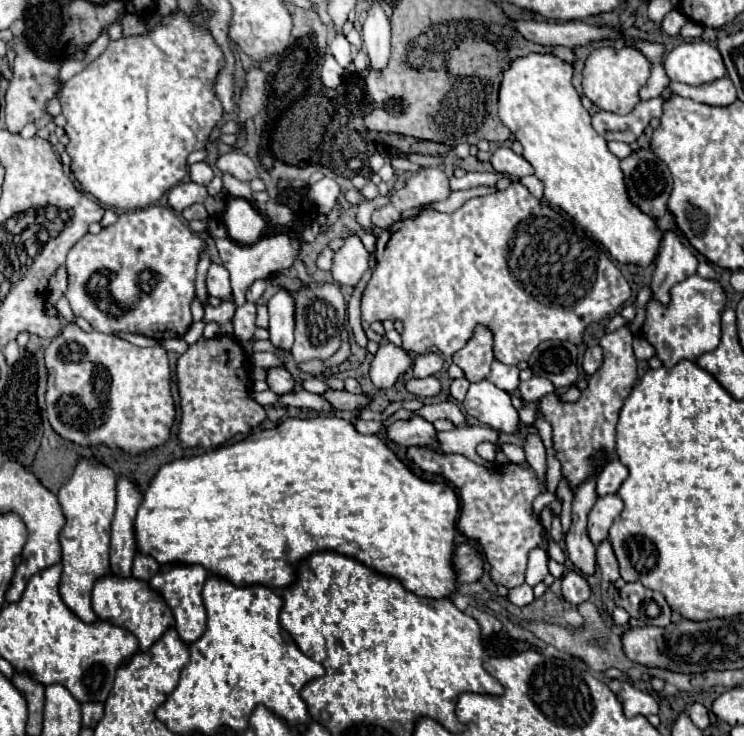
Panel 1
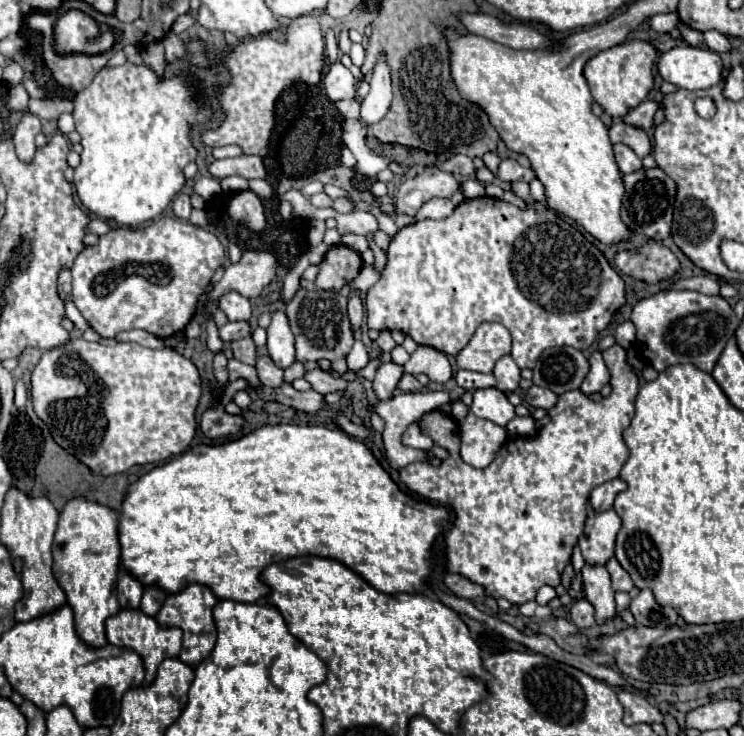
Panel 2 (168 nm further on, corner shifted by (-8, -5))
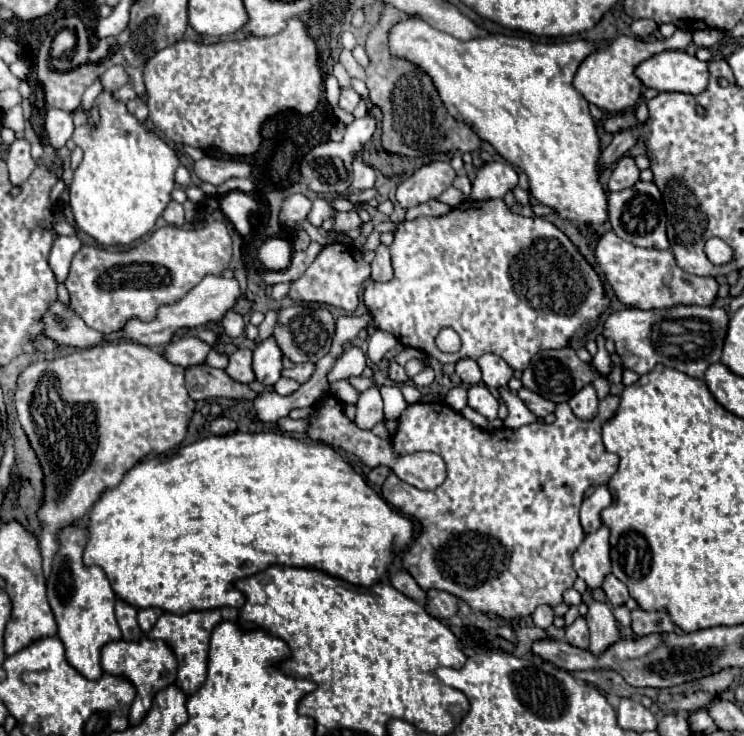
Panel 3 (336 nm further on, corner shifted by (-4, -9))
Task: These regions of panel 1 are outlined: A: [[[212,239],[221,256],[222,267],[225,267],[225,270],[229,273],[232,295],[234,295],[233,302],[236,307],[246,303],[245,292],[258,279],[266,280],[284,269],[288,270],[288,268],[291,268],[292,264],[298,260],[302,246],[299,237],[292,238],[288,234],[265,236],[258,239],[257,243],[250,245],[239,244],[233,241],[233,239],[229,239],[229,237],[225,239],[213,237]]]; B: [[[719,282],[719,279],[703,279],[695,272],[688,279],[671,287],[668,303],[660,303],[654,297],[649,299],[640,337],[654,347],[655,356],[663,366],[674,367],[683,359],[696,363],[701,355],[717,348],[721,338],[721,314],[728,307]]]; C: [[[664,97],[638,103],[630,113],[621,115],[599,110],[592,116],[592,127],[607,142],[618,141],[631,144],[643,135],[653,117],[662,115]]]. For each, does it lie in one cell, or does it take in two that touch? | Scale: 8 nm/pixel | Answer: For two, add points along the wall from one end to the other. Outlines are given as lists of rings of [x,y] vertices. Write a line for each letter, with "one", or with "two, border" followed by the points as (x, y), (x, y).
A: one
B: one
C: one

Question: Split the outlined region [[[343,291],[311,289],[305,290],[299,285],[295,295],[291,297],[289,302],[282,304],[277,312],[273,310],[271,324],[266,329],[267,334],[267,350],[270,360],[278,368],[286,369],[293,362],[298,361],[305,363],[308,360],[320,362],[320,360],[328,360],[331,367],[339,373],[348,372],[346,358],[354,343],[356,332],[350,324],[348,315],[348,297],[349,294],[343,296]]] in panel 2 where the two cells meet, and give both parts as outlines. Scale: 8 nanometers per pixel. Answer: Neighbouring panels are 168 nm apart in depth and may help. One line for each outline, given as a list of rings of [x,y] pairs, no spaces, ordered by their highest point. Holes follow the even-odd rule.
[[[299,285],[289,302],[282,304],[289,320],[295,340],[296,361],[308,360],[320,362],[328,360],[331,367],[339,373],[348,372],[346,358],[354,343],[356,332],[350,324],[348,315],[348,297],[343,291],[311,289],[305,290]]]
[[[283,307],[273,310],[271,324],[266,329],[270,360],[278,368],[286,369],[296,361],[295,340]]]

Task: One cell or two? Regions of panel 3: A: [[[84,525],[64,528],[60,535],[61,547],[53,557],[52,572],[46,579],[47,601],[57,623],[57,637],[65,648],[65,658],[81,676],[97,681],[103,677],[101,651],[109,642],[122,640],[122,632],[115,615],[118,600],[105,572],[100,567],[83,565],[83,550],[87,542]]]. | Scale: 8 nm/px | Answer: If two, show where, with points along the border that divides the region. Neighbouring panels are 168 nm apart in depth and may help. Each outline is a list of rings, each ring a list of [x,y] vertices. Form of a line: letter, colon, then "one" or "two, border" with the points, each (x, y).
A: one

